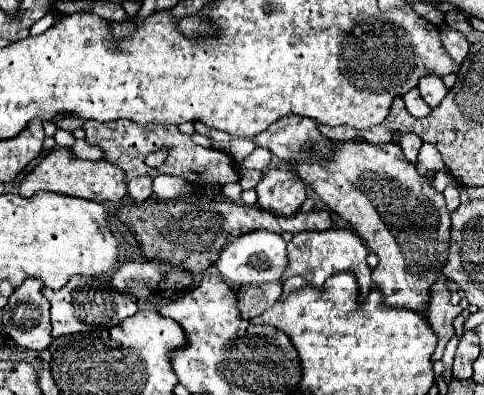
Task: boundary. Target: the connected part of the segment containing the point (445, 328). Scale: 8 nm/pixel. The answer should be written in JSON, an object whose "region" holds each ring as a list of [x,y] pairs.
{"region":[[[439,274],[431,288],[431,304],[429,304],[429,324],[437,336],[437,348],[431,360],[437,360],[443,356],[445,344],[453,336],[453,320],[461,314],[461,306],[453,306],[449,302],[449,290],[447,290],[447,278]]]}

